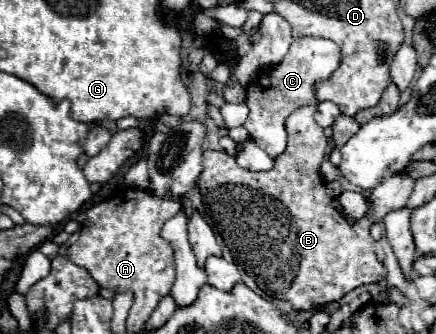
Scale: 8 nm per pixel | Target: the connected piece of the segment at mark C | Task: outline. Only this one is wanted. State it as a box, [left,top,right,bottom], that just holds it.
[244,36,342,158]

